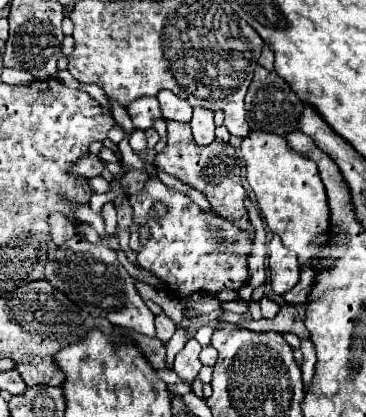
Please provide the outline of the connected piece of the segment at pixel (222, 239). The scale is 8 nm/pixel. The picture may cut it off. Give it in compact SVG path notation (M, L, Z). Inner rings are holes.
M148 178L144 188L136 194L132 194L130 204L134 208L136 226L132 228L130 246L136 254L136 262L142 268L152 270L156 276L160 276L172 294L186 296L192 292L204 292L214 294L222 288L238 290L248 280L248 262L246 258L252 254L252 238L248 234L242 234L236 226L230 226L224 218L220 218L212 210L198 208L186 194L176 192L168 186L164 186L158 178ZM162 200L168 206L168 216L164 220L150 220L148 210L150 206ZM148 224L148 240L142 242L140 238L140 226Z

